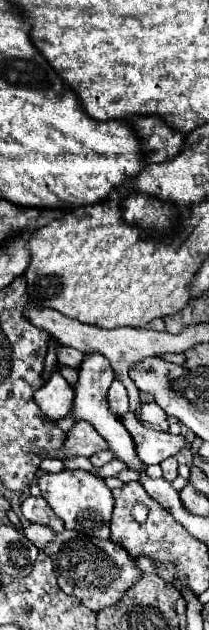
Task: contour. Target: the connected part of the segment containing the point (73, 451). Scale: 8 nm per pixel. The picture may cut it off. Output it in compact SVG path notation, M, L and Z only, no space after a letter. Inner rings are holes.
M77 421L69 431L63 449L59 449L57 453L49 453L49 457L59 457L59 459L77 457L77 455L91 457L97 449L99 449L99 433L89 423Z

